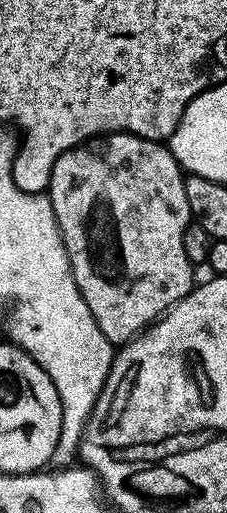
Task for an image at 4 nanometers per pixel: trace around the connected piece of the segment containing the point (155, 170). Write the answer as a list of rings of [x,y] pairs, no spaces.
[[[113,133],[89,139],[87,143],[62,153],[62,157],[54,161],[46,194],[60,226],[60,236],[76,283],[80,279],[80,266],[86,261],[88,230],[84,215],[88,215],[88,203],[92,203],[96,195],[108,195],[108,199],[112,199],[112,211],[116,211],[116,219],[120,219],[120,239],[124,239],[124,263],[128,263],[128,279],[120,283],[120,291],[92,291],[92,283],[80,290],[90,313],[94,313],[94,321],[98,321],[98,329],[102,329],[102,333],[114,345],[128,343],[151,327],[168,308],[179,299],[185,299],[194,286],[194,265],[186,257],[184,244],[186,229],[193,222],[190,201],[186,201],[185,178],[180,163],[163,142],[143,139],[134,133]]]

